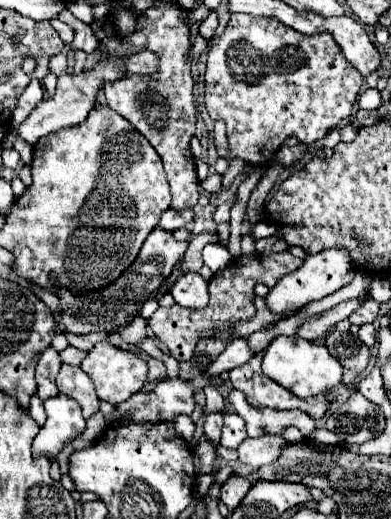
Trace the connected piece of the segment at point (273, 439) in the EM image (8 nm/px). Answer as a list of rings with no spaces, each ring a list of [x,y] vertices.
[[[264,435],[258,439],[248,437],[238,445],[238,459],[256,471],[262,465],[274,463],[286,445],[288,441],[282,435]]]

